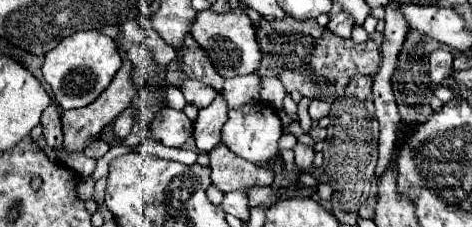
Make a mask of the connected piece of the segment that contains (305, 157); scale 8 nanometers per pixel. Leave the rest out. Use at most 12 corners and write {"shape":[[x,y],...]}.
{"shape":[[297,144],[295,164],[301,170],[309,168],[315,150],[311,146]]}

